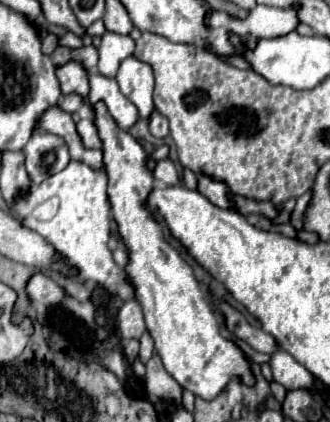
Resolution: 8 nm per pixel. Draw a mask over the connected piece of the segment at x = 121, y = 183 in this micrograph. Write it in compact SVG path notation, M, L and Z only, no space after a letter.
M95 105L95 125L103 141L105 169L109 177L109 201L119 233L129 249L129 265L125 267L129 281L135 285L135 299L141 303L147 331L155 341L167 373L187 391L201 399L215 399L227 383L237 377L243 385L255 385L253 371L245 353L221 335L219 321L207 295L193 277L191 267L163 239L163 225L151 219L145 197L153 187L153 175L145 169L145 149L109 117L105 105Z

